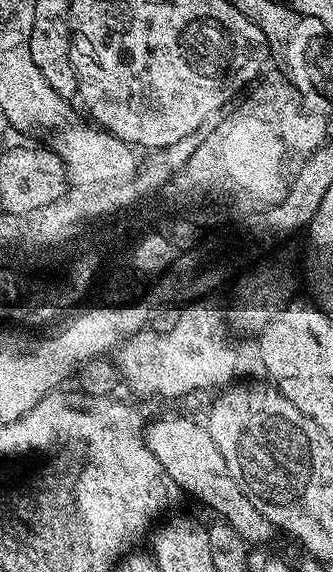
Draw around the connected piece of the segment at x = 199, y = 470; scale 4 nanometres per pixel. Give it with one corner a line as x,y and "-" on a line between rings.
164,417
147,426
144,441
150,447
154,459
162,463
166,475
178,483
185,494
197,497
208,509
217,513
216,517
232,526
248,542
249,546
264,545
272,536
277,536
275,525
254,507
246,495
242,495
242,487
234,483
234,475
230,475
230,467
226,467
226,459
222,459
222,451
218,451
214,439
210,439
207,424
191,421
188,417

